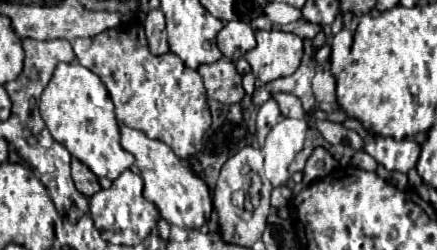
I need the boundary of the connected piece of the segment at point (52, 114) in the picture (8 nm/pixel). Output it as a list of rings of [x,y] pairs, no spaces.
[[[59,62],[55,74],[41,94],[39,104],[41,116],[51,132],[51,136],[61,142],[71,156],[81,160],[95,176],[105,176],[115,180],[123,170],[127,170],[135,158],[123,150],[119,138],[119,124],[115,118],[115,106],[109,98],[107,88],[89,68],[79,62]]]

